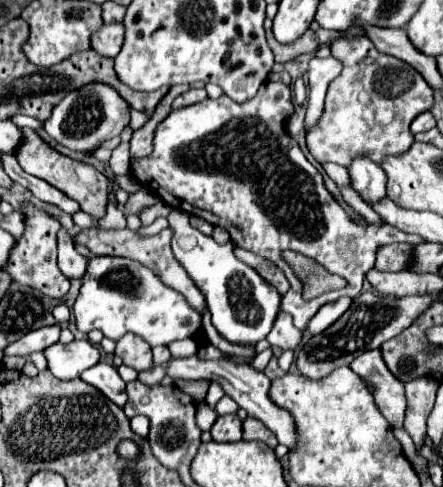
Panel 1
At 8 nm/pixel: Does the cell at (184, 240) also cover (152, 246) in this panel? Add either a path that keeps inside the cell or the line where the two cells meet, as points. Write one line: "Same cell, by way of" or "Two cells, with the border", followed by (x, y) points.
Two cells, with the border (168, 228), (172, 231), (171, 247), (174, 258), (181, 263), (189, 277), (202, 290), (206, 299), (206, 306)

